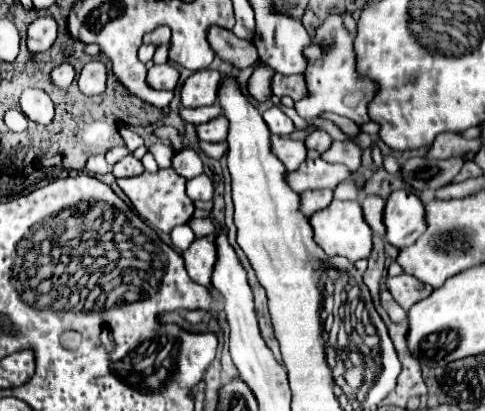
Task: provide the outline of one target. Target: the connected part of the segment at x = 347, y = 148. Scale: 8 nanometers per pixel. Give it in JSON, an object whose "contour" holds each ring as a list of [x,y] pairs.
{"contour":[[[332,141],[330,149],[326,153],[322,153],[320,157],[328,163],[342,163],[346,165],[352,173],[358,171],[360,167],[360,155],[362,151],[354,145],[354,143],[342,143],[342,141]]]}

